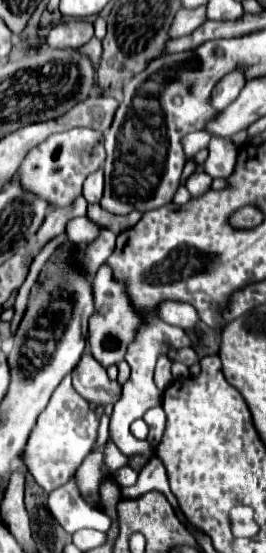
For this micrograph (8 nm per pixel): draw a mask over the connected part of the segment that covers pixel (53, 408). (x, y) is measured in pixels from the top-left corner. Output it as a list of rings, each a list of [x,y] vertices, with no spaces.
[[[60,384],[30,432],[30,438],[22,452],[22,462],[26,464],[34,480],[46,492],[52,492],[54,488],[66,484],[70,476],[74,476],[82,460],[90,454],[90,450],[96,444],[96,430],[98,430],[98,418],[90,408],[90,404],[82,396],[78,396],[72,386]]]

